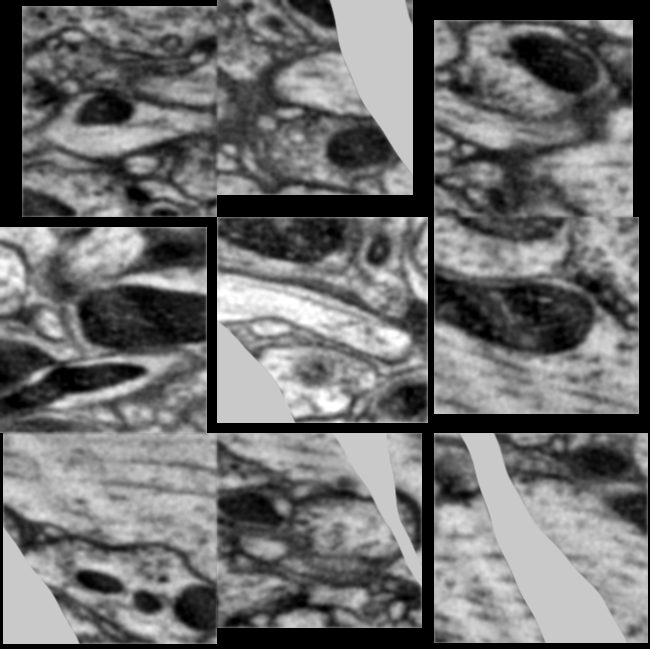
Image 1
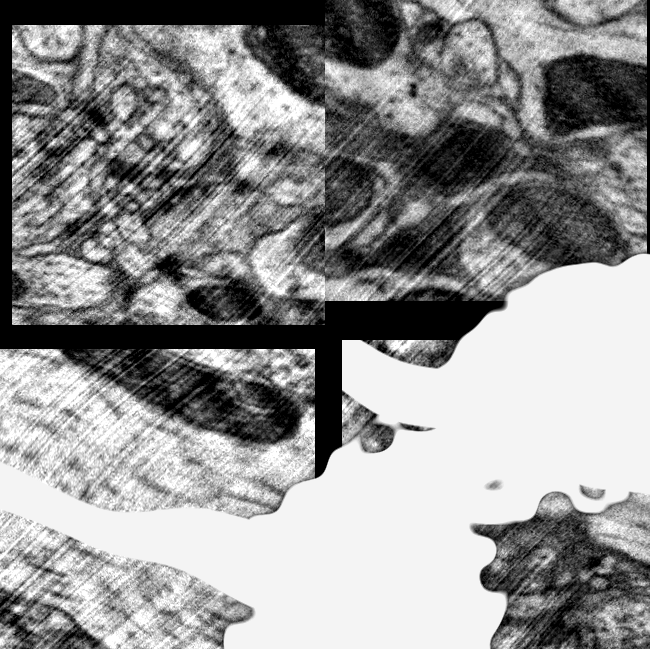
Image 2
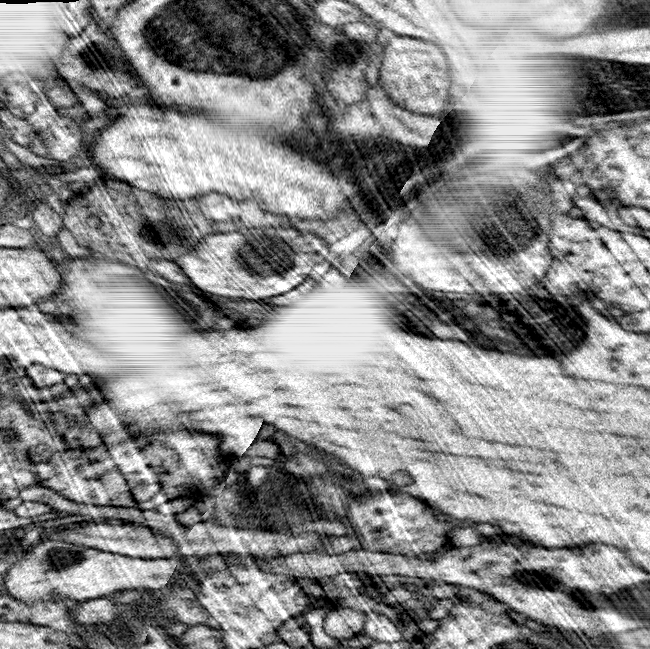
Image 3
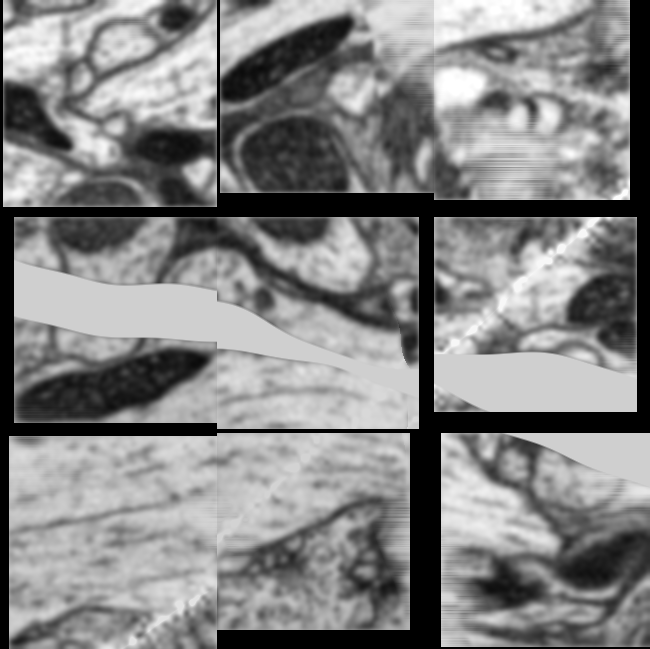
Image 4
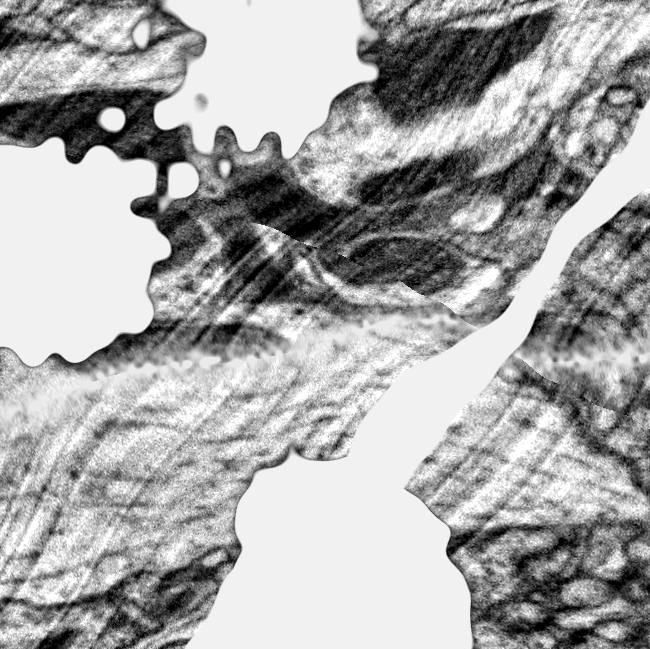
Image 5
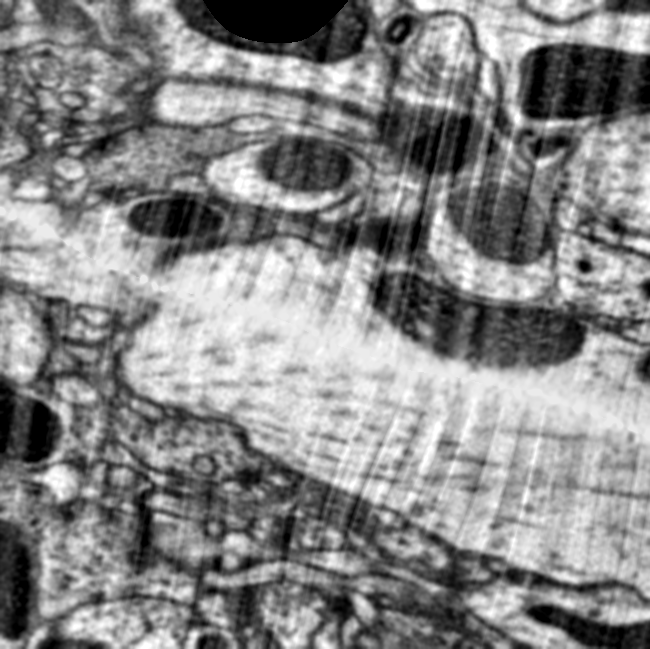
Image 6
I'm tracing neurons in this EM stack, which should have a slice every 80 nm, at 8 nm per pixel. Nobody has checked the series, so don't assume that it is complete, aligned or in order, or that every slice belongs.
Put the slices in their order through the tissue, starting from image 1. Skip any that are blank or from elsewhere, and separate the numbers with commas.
1, 3, 6, 2, 5, 4

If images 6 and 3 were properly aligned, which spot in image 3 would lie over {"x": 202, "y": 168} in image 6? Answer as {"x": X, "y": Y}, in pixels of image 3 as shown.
{"x": 170, "y": 253}

